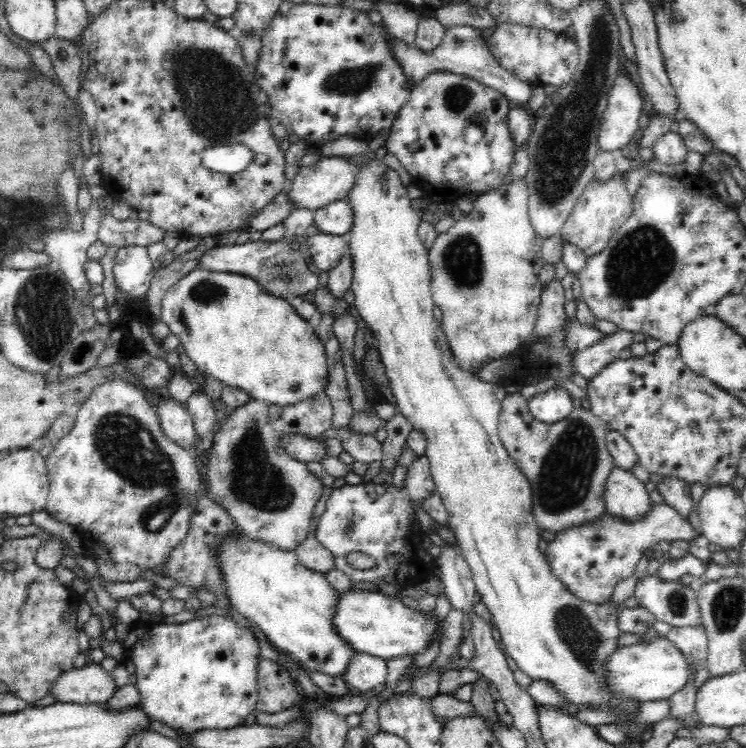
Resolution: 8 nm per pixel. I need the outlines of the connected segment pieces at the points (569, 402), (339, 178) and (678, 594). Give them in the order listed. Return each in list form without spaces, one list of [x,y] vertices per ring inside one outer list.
[[[564,388],[537,393],[527,400],[528,414],[542,424],[555,424],[570,414],[576,400]]]
[[[322,156],[315,164],[307,167],[300,166],[286,194],[286,199],[292,205],[291,212],[302,208],[314,212],[332,201],[346,199],[348,188],[352,188],[354,176],[356,176],[356,167],[348,163],[344,156]]]
[[[658,575],[645,577],[635,584],[633,593],[639,606],[672,629],[704,627],[697,593],[680,582],[664,582]]]

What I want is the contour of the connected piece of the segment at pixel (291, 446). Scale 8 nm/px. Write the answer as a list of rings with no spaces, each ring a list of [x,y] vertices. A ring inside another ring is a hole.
[[[300,434],[284,436],[282,445],[286,453],[300,463],[321,462],[328,456],[328,447],[320,439],[310,439]]]

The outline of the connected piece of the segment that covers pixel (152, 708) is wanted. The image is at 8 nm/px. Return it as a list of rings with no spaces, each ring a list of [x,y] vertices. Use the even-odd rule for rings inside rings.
[[[210,615],[209,617],[202,617],[190,622],[168,624],[165,622],[152,622],[148,621],[144,624],[136,624],[130,634],[127,634],[123,640],[120,640],[120,646],[122,646],[124,652],[124,660],[131,661],[136,667],[137,683],[136,689],[140,695],[139,709],[146,715],[158,722],[163,722],[170,726],[170,728],[181,728],[184,732],[196,732],[196,730],[202,730],[202,728],[210,729],[229,729],[238,725],[244,725],[244,720],[250,716],[250,714],[256,712],[256,706],[258,701],[257,691],[257,670],[259,662],[262,657],[259,654],[259,641],[256,635],[256,630],[242,629],[238,627],[236,622],[232,621],[228,617],[220,617],[219,615]]]

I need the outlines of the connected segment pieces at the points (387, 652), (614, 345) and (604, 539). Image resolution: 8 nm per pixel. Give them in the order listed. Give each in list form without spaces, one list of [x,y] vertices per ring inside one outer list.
[[[359,586],[337,594],[332,627],[336,635],[340,636],[344,643],[348,643],[354,652],[392,660],[404,654],[426,650],[436,630],[436,621],[432,613],[424,614],[420,609],[410,609],[394,596]]]
[[[618,330],[594,346],[575,352],[572,358],[572,370],[590,380],[602,368],[618,359],[620,352],[624,348],[629,348],[632,342],[634,342],[634,332]]]
[[[665,503],[654,504],[638,520],[626,520],[604,512],[598,518],[556,532],[548,542],[545,558],[551,574],[564,585],[568,593],[590,604],[611,600],[614,587],[635,572],[644,552],[654,544],[667,540],[690,541],[696,536],[690,523],[676,509]]]

